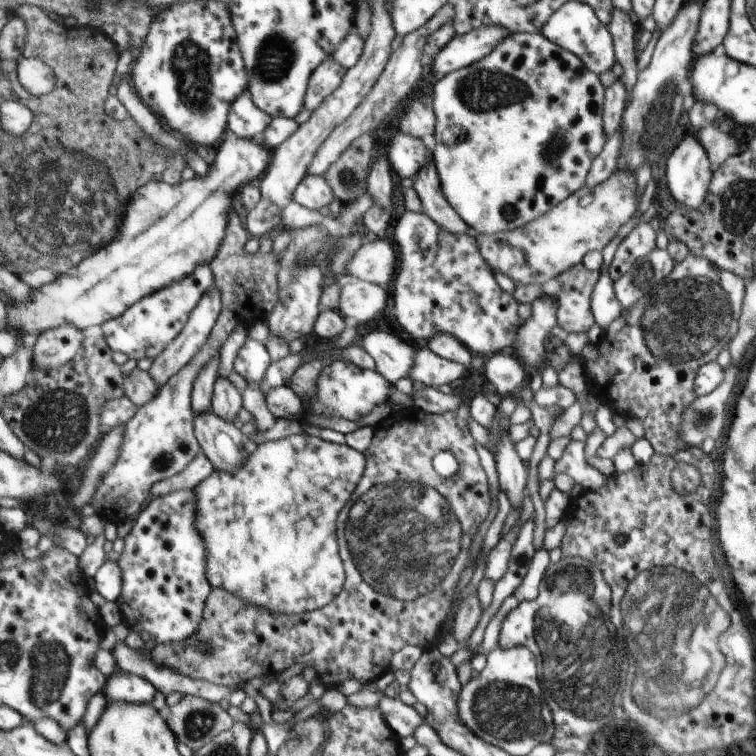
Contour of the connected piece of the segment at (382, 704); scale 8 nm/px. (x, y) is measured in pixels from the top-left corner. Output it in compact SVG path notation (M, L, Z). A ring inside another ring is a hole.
M384 695L379 700L378 706L384 712L393 731L402 738L412 736L415 728L418 728L418 725L425 720L412 705L407 705L400 698L390 698Z

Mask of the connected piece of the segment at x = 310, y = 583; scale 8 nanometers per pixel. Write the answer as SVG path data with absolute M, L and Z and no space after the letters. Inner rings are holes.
M303 432L301 435L290 435L278 441L264 442L255 453L251 454L246 466L237 473L216 471L210 478L201 482L196 488L199 496L197 525L207 544L209 554L208 576L213 587L225 588L254 604L267 608L269 611L286 614L304 614L328 606L342 592L346 580L344 563L340 560L338 542L336 542L336 518L338 518L340 510L344 508L344 504L350 500L356 484L363 478L365 467L366 456L360 451L350 448L346 443L332 443Z

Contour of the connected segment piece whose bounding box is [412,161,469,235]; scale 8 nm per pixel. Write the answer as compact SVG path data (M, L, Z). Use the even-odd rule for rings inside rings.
M434 162L425 165L412 178L413 188L418 193L423 212L443 229L455 235L464 235L468 230L467 222L456 212L442 192L440 174Z

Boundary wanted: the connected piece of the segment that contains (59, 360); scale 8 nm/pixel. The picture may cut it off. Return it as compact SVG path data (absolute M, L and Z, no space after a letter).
M74 325L45 332L35 344L35 370L51 371L66 366L76 358L84 339L84 332Z

